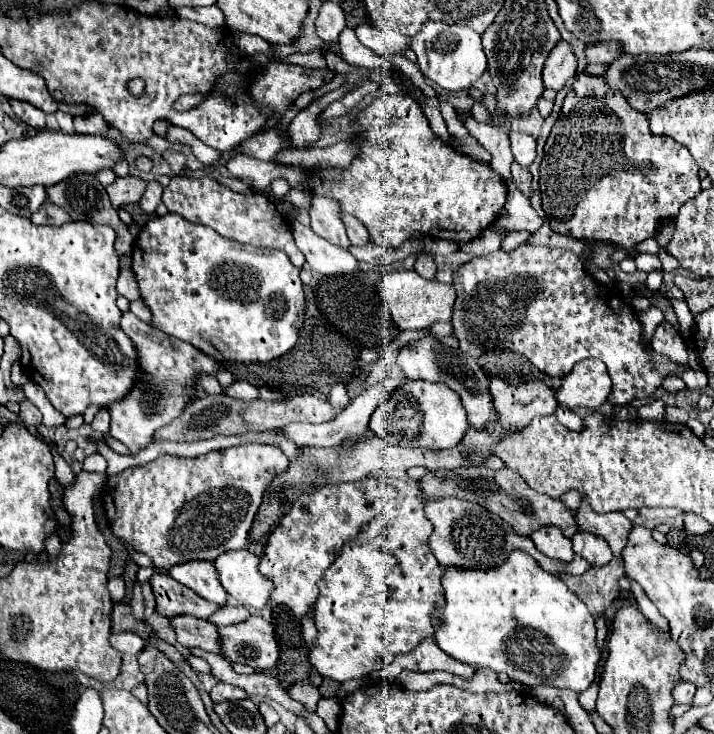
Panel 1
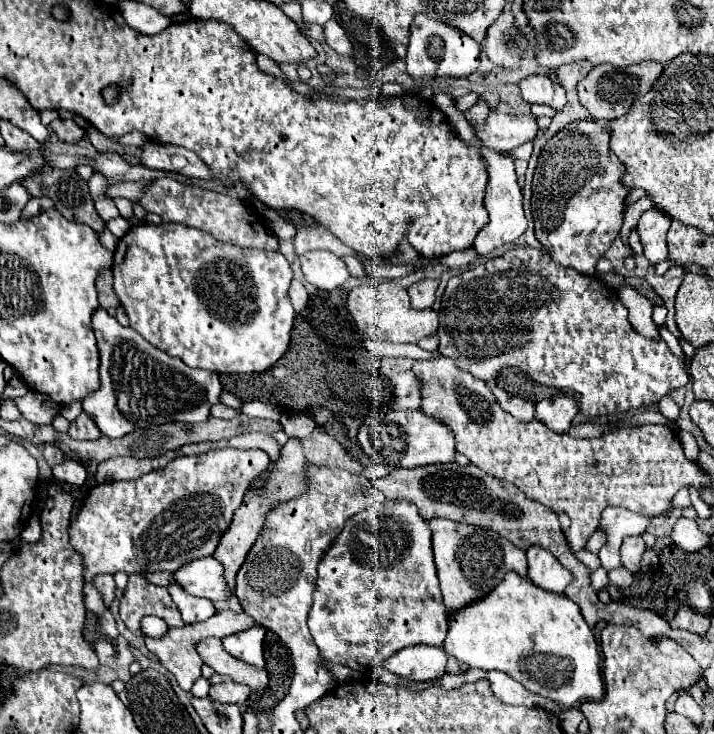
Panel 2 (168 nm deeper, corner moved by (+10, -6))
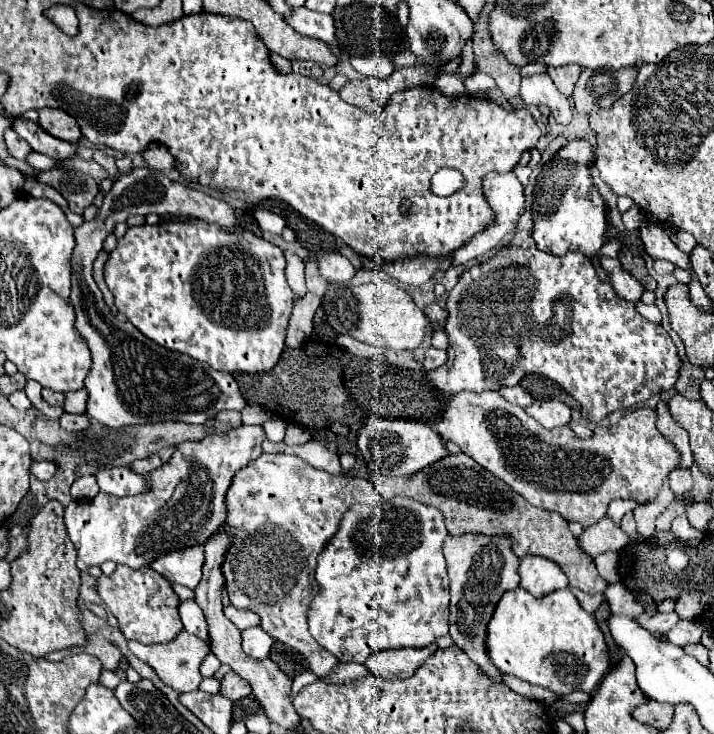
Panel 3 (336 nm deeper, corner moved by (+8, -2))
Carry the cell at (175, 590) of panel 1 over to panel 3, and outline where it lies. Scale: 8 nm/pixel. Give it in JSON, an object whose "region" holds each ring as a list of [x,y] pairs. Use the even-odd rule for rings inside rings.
{"region":[[[117,566],[111,576],[101,576],[97,580],[99,596],[105,606],[119,620],[119,628],[127,640],[137,640],[143,644],[169,642],[181,632],[179,618],[179,598],[173,592],[171,584],[151,568],[133,570],[127,566]]]}

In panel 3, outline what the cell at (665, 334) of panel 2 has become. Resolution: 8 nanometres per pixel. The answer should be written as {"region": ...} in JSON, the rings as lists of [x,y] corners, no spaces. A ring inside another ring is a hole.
{"region":[[[643,302],[637,304],[637,312],[641,312],[649,322],[655,322],[655,324],[661,324],[661,312],[657,306],[647,306]]]}

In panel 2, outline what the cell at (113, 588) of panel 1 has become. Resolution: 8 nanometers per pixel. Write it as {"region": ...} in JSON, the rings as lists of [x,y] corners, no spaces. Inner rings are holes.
{"region":[[[99,574],[94,578],[94,586],[102,595],[105,606],[108,608],[115,597],[115,582],[111,574]]]}

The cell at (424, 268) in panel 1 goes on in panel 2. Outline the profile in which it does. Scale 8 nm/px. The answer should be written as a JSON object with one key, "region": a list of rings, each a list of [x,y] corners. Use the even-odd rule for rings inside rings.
{"region":[[[423,280],[417,282],[409,288],[411,296],[411,306],[417,310],[427,310],[435,302],[435,290],[437,290],[437,280]]]}

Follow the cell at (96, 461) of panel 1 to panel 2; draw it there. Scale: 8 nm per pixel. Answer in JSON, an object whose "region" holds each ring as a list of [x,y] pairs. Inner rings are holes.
{"region":[[[65,460],[57,466],[53,466],[53,476],[59,482],[67,482],[78,488],[82,488],[87,482],[87,470],[77,460]]]}

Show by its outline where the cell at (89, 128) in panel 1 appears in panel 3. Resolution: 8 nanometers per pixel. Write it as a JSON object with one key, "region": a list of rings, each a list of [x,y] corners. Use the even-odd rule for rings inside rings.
{"region":[[[43,108],[39,110],[39,126],[53,134],[55,138],[67,140],[67,142],[77,142],[81,138],[81,130],[77,120],[63,112],[61,108]]]}

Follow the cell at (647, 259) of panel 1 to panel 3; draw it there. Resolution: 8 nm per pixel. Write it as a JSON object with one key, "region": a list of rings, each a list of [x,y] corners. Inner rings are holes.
{"region":[[[613,238],[613,240],[609,240],[603,248],[601,248],[601,252],[599,252],[599,256],[609,256],[609,258],[619,258],[619,254],[621,254],[621,250],[623,250],[623,242],[621,240],[617,240],[617,238]]]}

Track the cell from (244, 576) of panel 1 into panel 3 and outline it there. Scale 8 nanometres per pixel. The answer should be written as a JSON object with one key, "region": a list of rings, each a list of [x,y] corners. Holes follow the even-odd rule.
{"region":[[[195,546],[165,554],[157,558],[151,564],[151,568],[161,576],[165,576],[169,582],[177,582],[181,586],[195,590],[203,576],[203,562],[205,562],[203,546]]]}

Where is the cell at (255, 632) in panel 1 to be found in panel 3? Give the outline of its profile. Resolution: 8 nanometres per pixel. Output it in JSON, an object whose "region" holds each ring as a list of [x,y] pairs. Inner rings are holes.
{"region":[[[255,626],[255,628],[247,628],[241,632],[241,638],[243,638],[243,652],[247,656],[253,656],[253,658],[267,658],[269,652],[271,652],[271,646],[273,646],[273,640],[271,636],[261,628],[261,626]]]}

